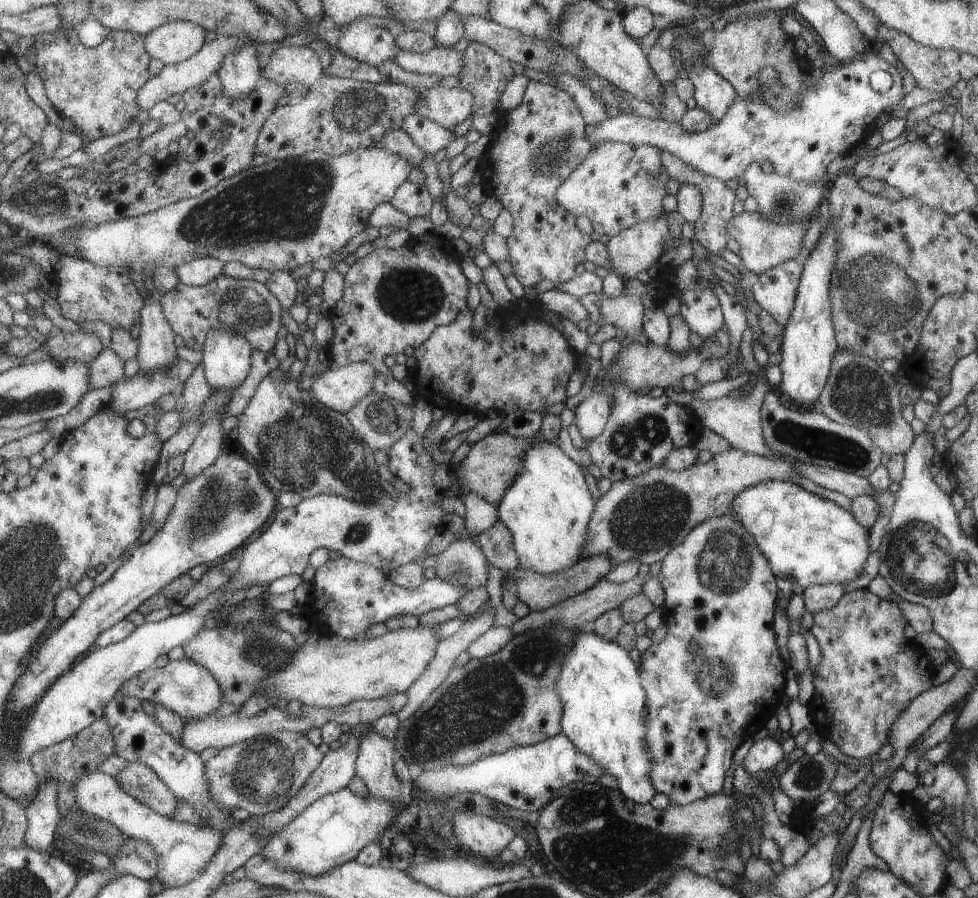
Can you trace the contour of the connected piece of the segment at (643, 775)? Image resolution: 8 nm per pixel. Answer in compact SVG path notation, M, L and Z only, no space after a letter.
M578 631L565 650L559 666L556 694L563 704L561 733L577 750L589 754L615 776L620 794L636 804L650 802L656 795L651 782L651 762L645 746L645 692L639 686L637 670L631 656L608 640L591 631Z

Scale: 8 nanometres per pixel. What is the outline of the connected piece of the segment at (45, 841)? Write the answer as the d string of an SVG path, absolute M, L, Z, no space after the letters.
M49 778L33 804L25 809L28 827L24 842L27 847L47 853L55 845L56 831L63 818L59 812L58 797L59 784Z

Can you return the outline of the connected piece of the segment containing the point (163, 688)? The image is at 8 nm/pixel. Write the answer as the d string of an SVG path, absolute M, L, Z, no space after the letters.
M185 657L182 660L168 662L163 667L148 667L129 678L119 692L129 698L137 698L139 702L146 700L153 706L163 706L183 719L197 719L215 713L223 701L223 692L215 676L203 666Z

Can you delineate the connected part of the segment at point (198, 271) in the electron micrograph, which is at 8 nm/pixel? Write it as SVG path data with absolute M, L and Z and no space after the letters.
M200 257L184 265L175 267L173 274L177 282L185 286L199 286L209 283L213 278L221 275L223 262L211 257Z

